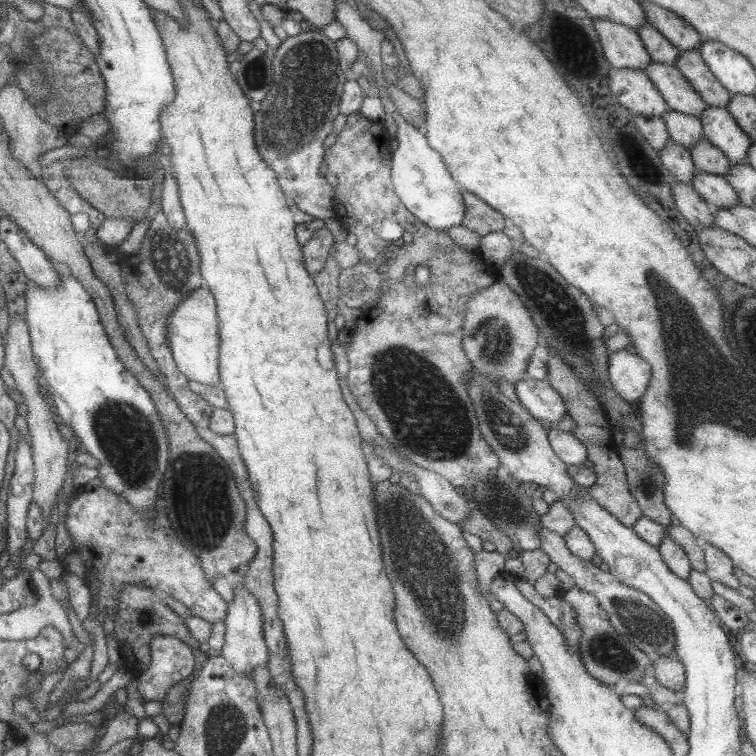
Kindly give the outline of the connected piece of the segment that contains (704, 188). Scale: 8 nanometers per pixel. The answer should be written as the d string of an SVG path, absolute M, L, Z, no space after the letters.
M696 168L690 185L713 209L741 203L733 187L721 175L703 172Z

